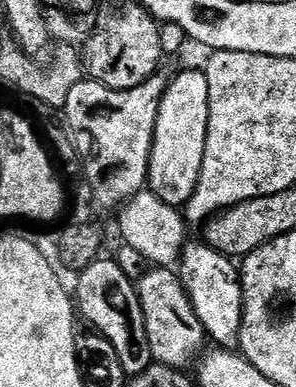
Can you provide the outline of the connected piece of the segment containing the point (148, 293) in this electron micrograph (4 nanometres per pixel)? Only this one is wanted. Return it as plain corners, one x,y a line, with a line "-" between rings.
154,266
148,270
150,272
142,280
136,281
136,286
147,322
151,354
158,364
178,370
188,369
188,364
192,365
198,359
199,353
206,347
204,344
207,344
203,322
197,317
186,285
181,283
180,275
176,271

